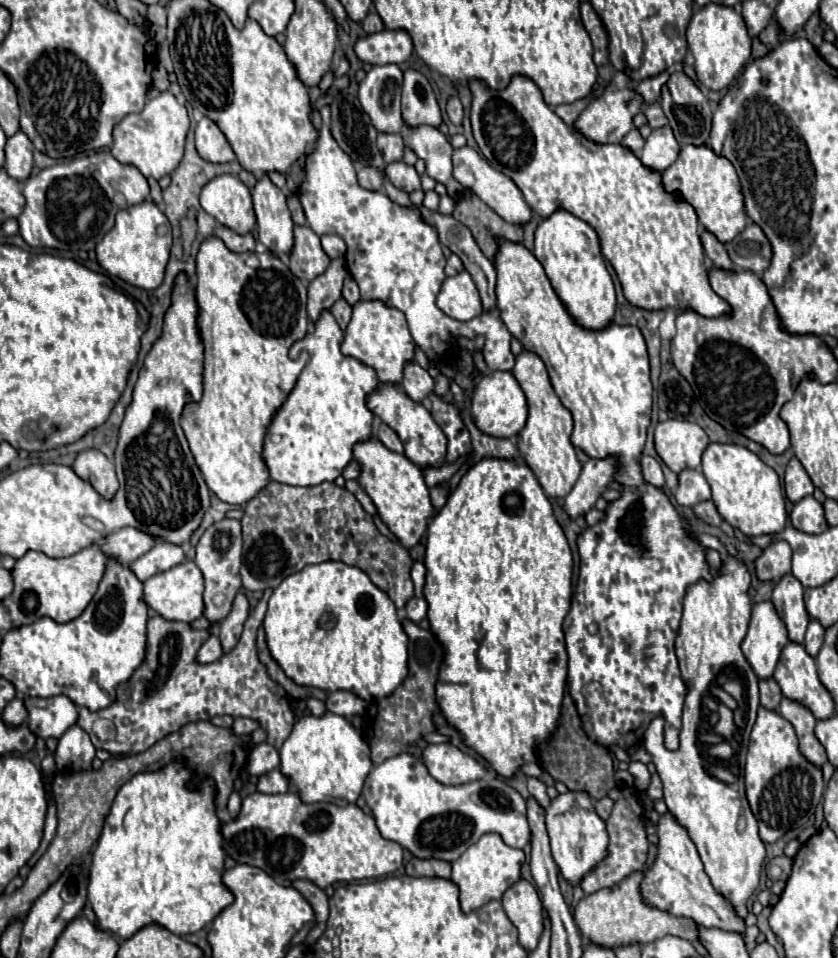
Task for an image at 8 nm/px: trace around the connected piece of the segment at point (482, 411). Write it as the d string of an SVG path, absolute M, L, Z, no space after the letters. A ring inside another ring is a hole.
M492 372L492 374L484 376L474 386L472 400L470 400L470 412L472 412L476 428L482 434L488 434L488 436L494 436L494 438L512 438L512 436L516 436L524 428L526 416L528 416L524 392L518 386L512 372Z

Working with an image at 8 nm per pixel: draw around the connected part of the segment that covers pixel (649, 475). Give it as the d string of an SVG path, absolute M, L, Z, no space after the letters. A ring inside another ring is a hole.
M642 456L642 474L644 474L646 482L650 482L654 486L664 486L664 474L662 474L662 468L656 458Z

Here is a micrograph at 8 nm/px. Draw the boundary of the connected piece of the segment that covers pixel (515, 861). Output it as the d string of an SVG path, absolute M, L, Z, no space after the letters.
M484 834L476 844L472 844L456 862L452 862L452 882L460 888L460 906L464 914L478 910L490 900L500 900L506 888L520 878L522 862L524 852L506 846L498 834Z

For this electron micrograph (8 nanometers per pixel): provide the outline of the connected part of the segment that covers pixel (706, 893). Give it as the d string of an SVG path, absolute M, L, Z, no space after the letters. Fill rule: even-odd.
M672 814L662 816L656 830L660 836L658 858L646 870L646 876L642 880L644 900L650 906L666 910L674 916L694 918L700 926L720 928L720 930L736 930L736 934L744 936L744 932L746 932L744 920L736 914L736 908L728 902L728 898L724 898L720 892L714 890L710 878L704 872L704 866L696 852L696 846L692 844L686 830L674 820Z

